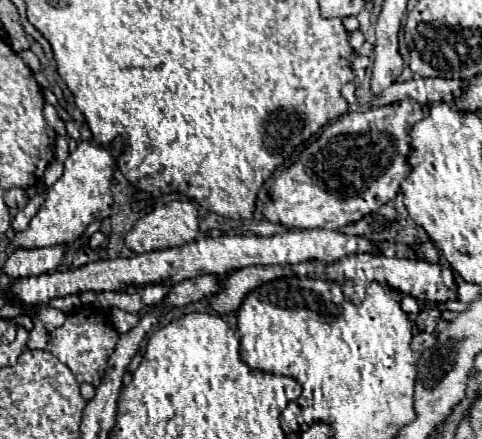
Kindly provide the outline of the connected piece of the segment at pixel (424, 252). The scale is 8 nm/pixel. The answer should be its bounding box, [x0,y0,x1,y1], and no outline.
[413,242,439,262]

